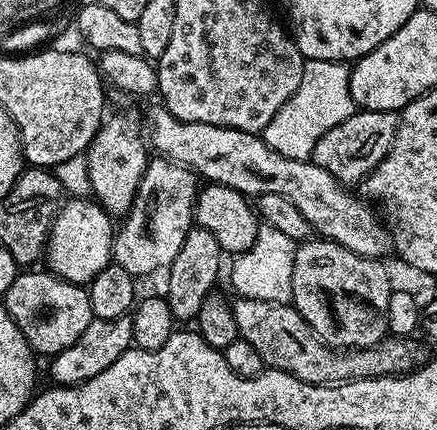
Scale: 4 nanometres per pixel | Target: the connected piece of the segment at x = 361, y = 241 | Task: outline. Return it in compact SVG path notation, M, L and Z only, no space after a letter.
M273 148L269 149L269 152L272 150L277 160L285 159L285 164L297 162L297 168L289 168L289 180L285 180L281 188L265 188L265 194L277 194L279 197L287 198L314 228L314 231L319 231L316 233L320 237L333 240L361 257L383 260L386 259L385 256L390 257L394 253L394 243L387 242L388 233L376 225L368 209L363 208L360 212L360 203L346 194L348 191L340 184L340 181L337 181L334 176L329 176L322 167L310 161L285 157Z

